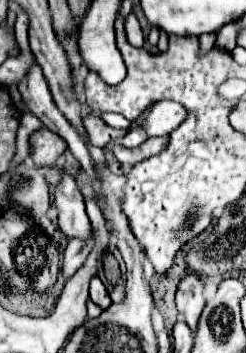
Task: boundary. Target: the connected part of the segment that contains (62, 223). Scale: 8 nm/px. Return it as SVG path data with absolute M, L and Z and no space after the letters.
M67 172L61 174L61 182L55 186L55 206L59 210L59 228L67 238L87 238L91 234L83 194Z

